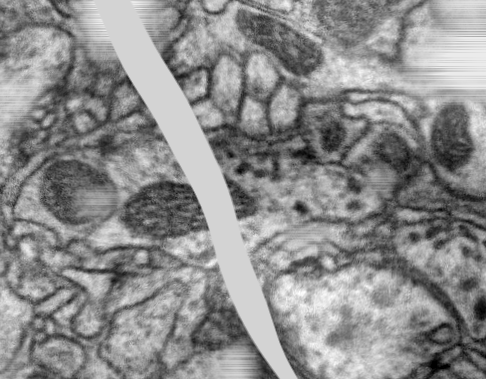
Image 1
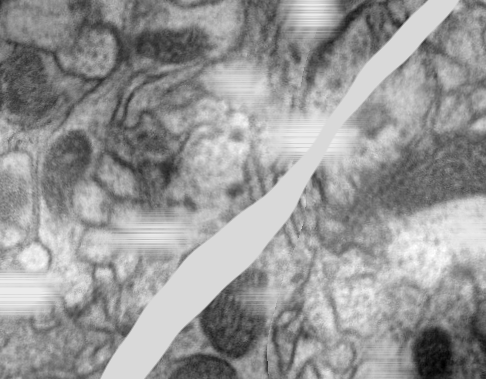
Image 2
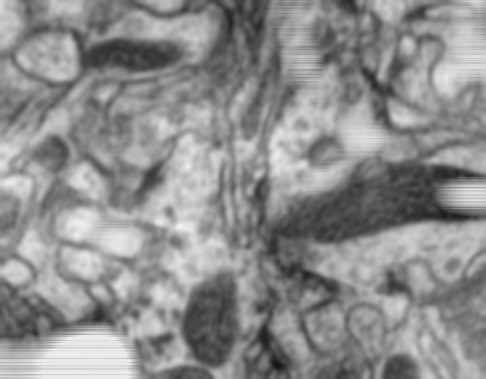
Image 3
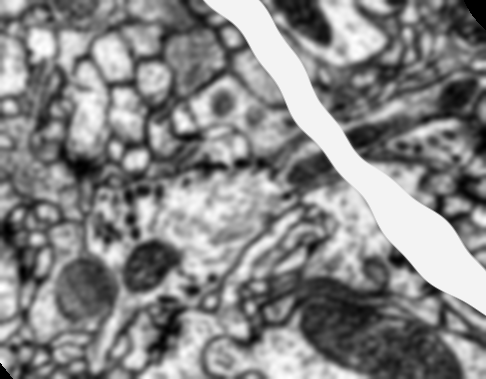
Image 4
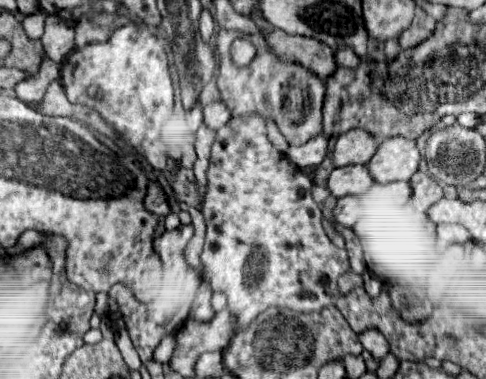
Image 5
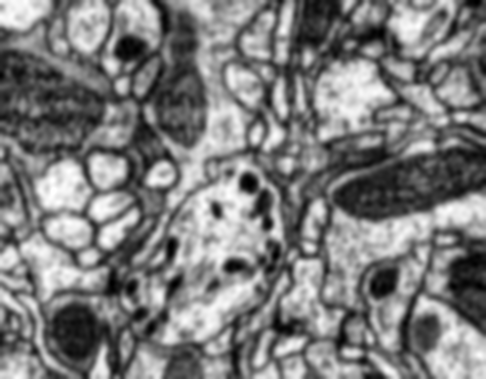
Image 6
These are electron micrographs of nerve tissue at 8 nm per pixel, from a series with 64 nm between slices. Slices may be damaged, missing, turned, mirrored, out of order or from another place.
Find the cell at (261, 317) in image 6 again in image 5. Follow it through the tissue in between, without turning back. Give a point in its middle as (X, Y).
(200, 307)

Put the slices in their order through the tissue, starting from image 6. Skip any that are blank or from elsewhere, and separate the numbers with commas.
6, 5, 4, 3, 2, 1

